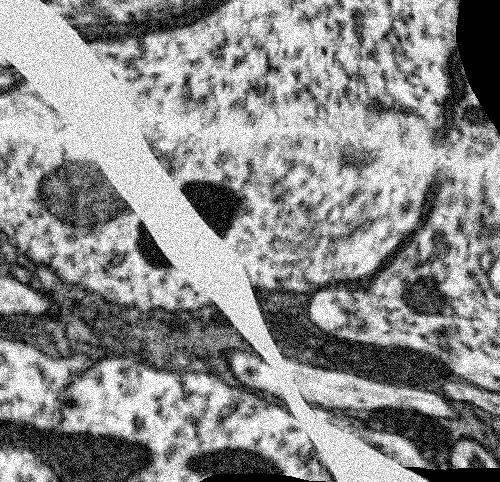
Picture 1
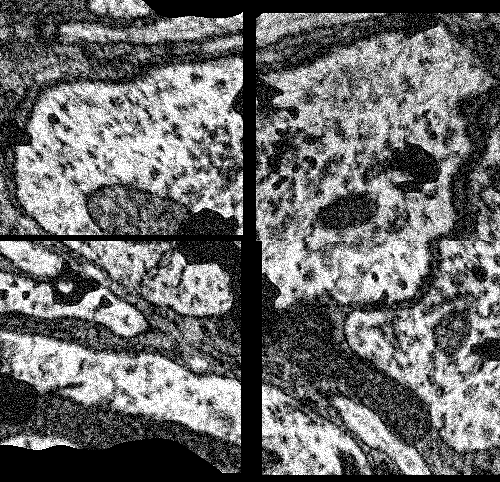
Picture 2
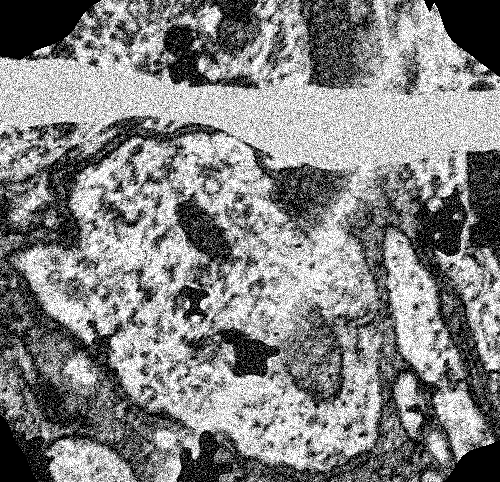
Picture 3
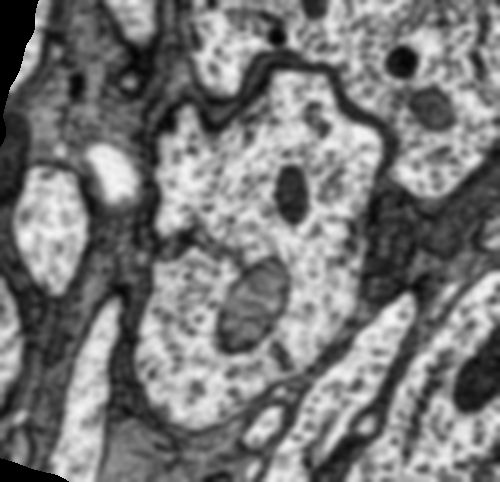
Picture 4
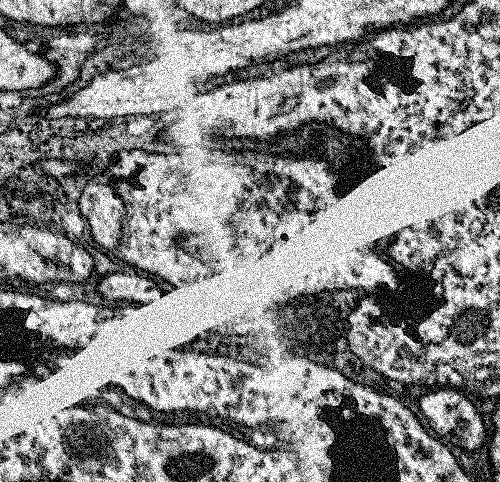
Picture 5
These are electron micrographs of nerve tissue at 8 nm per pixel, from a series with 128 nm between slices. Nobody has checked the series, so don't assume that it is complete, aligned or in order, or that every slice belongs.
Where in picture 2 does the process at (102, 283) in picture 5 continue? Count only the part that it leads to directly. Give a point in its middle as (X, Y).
(39, 262)

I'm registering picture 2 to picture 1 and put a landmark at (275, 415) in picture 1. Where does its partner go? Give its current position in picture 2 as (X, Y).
(330, 434)

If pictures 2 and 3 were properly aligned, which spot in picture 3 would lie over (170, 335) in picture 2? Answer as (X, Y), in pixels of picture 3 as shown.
(400, 252)

